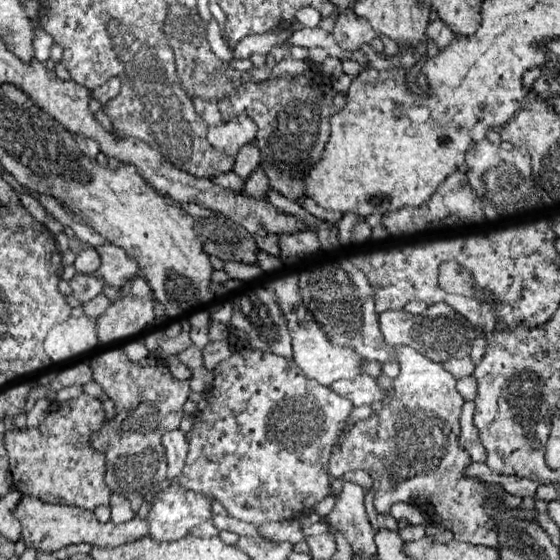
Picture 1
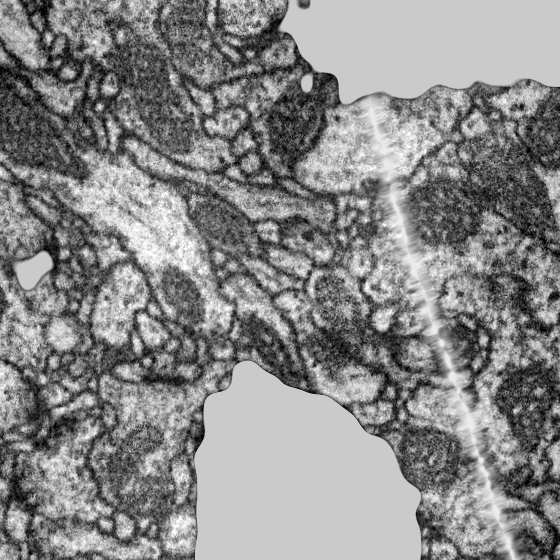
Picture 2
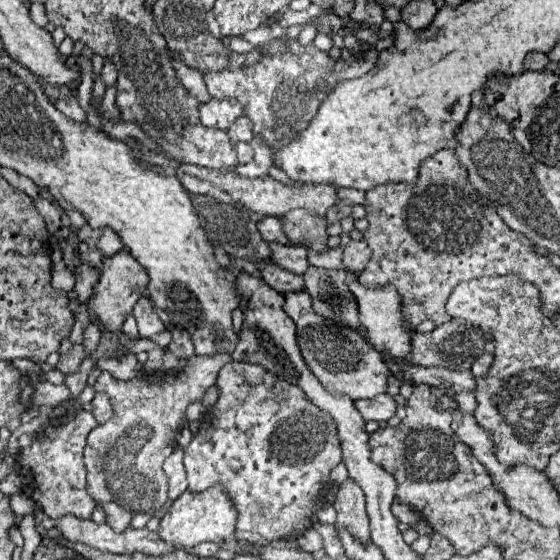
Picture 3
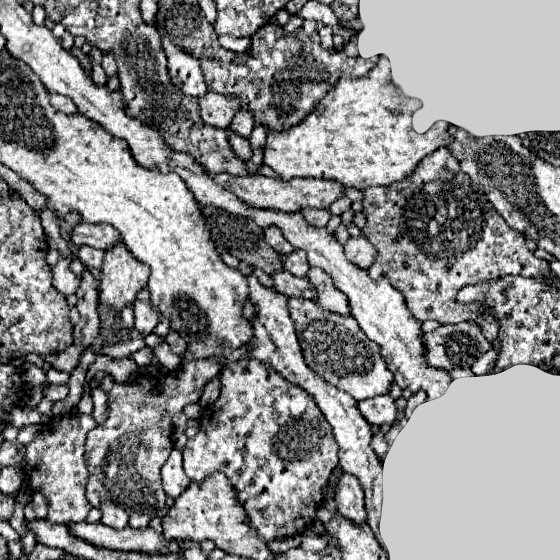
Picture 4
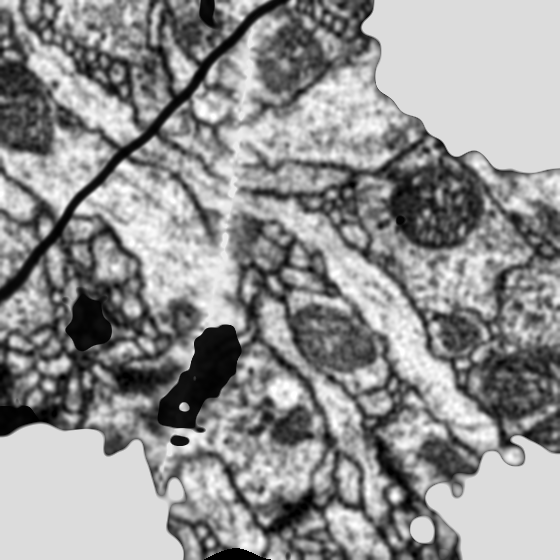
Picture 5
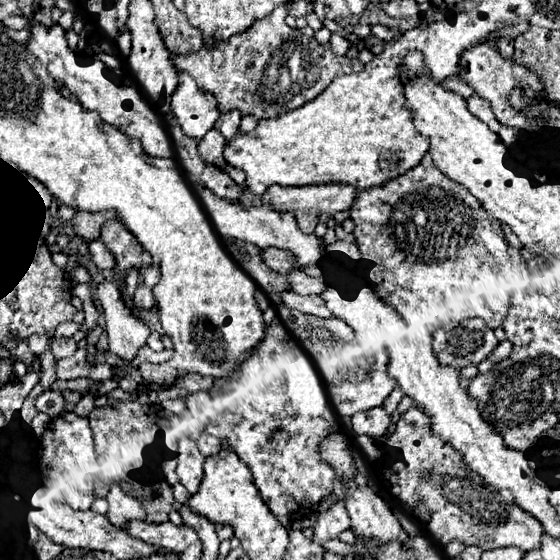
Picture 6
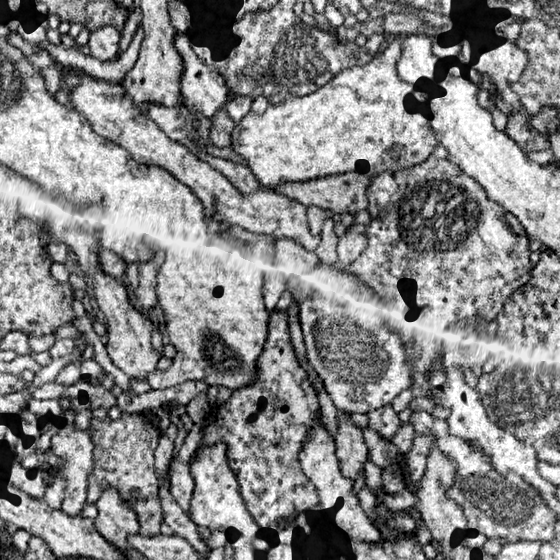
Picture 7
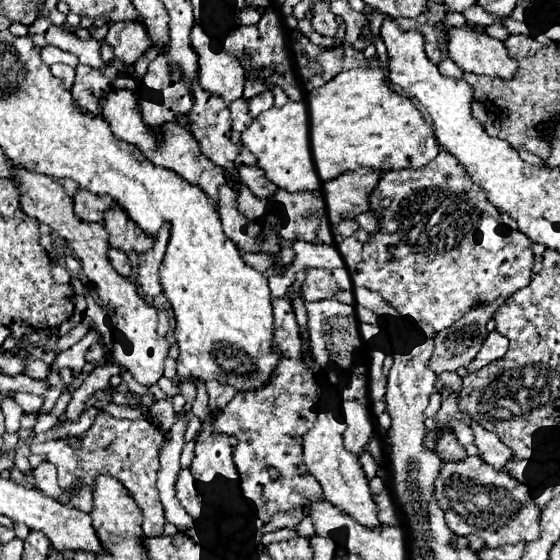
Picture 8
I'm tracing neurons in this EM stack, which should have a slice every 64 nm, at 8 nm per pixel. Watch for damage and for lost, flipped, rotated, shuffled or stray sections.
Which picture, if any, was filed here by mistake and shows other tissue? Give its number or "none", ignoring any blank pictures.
none

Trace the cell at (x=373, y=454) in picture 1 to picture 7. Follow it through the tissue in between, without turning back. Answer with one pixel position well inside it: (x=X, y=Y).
(x=504, y=507)

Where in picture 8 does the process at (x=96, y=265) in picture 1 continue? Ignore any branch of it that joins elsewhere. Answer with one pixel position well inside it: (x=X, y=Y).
(x=122, y=264)

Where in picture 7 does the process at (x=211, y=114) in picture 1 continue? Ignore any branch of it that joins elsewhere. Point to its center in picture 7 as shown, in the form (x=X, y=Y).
(x=157, y=75)

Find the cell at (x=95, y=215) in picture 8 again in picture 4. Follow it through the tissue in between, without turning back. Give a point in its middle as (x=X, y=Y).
(x=99, y=236)

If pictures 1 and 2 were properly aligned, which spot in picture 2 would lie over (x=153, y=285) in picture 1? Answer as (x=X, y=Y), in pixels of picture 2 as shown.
(x=149, y=275)

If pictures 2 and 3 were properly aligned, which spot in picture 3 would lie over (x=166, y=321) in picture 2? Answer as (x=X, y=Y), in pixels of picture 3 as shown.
(x=164, y=315)

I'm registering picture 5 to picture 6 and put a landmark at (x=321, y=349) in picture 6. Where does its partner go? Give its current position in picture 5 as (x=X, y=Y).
(x=333, y=325)

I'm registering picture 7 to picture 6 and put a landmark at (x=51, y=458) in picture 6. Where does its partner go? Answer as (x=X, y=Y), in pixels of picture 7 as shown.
(x=53, y=462)

